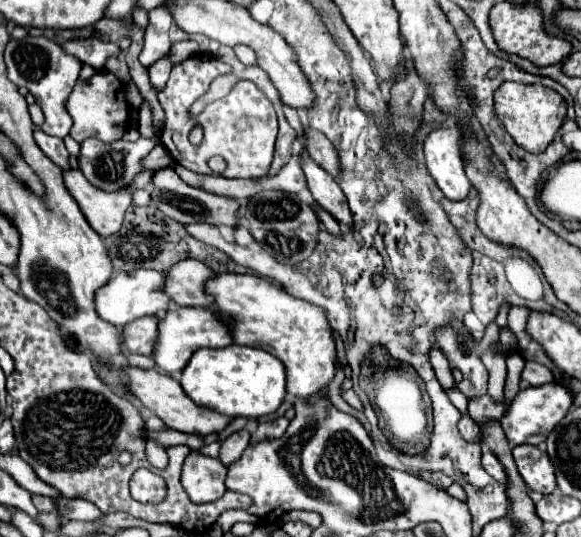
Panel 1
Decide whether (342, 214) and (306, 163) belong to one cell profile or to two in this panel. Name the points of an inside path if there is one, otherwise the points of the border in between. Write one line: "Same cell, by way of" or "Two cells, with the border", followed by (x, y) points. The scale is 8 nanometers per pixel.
Same cell, by way of (323, 189)

